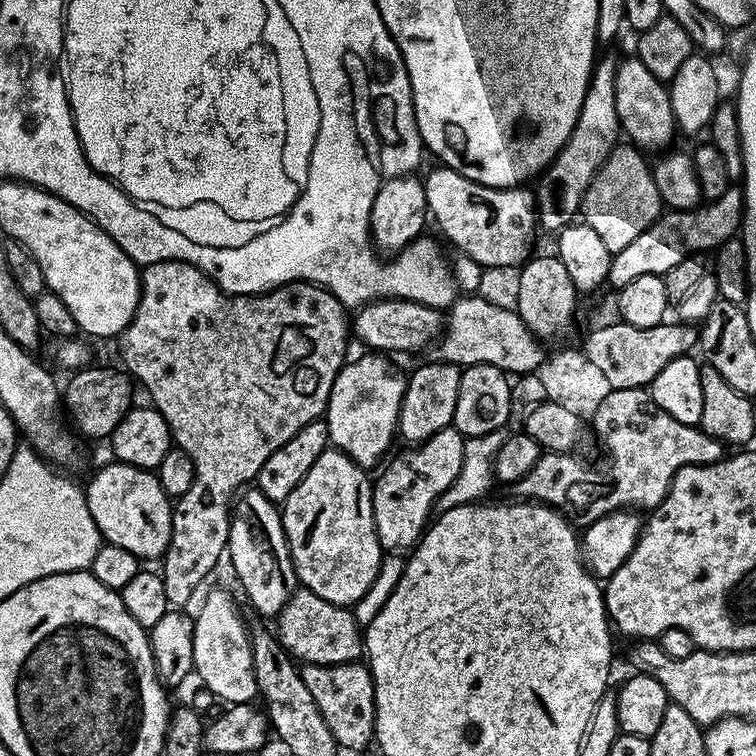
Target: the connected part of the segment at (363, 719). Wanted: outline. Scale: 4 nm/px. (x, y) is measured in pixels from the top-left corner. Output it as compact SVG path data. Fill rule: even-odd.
M363 663L346 664L304 664L300 668L302 682L310 690L310 698L318 706L330 734L334 734L341 749L349 748L360 752L373 743L376 734L376 699L371 671Z

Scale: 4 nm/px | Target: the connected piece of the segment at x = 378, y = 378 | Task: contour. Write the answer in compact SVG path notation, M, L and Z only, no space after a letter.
M368 355L372 356L349 359L338 374L328 399L326 423L331 447L346 453L361 468L372 470L389 455L392 439L397 439L406 380L392 369L387 355Z

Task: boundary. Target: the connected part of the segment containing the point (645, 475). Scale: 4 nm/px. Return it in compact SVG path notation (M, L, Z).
M644 386L611 389L609 395L598 406L595 415L591 417L591 423L600 435L601 446L608 451L608 468L599 472L590 461L583 460L572 452L545 451L538 458L534 470L530 470L526 478L522 478L514 485L514 492L520 495L517 497L531 498L533 501L546 504L564 513L571 519L573 525L587 526L603 516L609 516L611 512L657 508L666 498L678 470L691 464L713 464L725 459L726 456L726 448L721 441L706 434L699 426L683 424L678 422L678 418L670 418L666 410L662 410L652 401L651 391Z

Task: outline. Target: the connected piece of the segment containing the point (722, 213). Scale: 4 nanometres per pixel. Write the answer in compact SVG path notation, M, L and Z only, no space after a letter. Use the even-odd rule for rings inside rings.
M734 188L728 189L722 198L697 207L695 210L668 210L659 221L650 225L626 250L615 253L612 262L611 279L620 280L621 285L643 276L667 277L691 252L704 252L716 248L720 243L739 233L742 226L742 196Z

